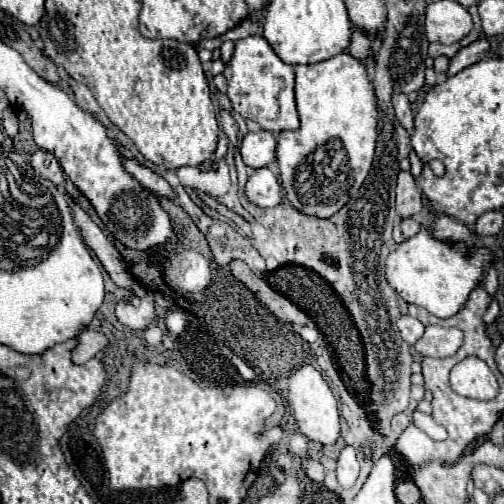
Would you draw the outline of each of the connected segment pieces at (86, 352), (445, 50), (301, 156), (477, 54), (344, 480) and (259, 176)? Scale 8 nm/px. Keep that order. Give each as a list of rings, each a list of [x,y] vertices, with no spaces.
[[[84,330],[84,332],[78,336],[78,346],[76,346],[76,350],[74,350],[72,362],[74,362],[74,364],[84,364],[84,362],[88,362],[90,358],[94,358],[98,352],[102,352],[106,346],[108,346],[106,334],[96,332],[96,330]]]
[[[430,44],[428,56],[438,58],[438,56],[454,56],[460,50],[460,44],[452,44],[452,46],[444,46],[444,44]]]
[[[342,52],[324,62],[296,66],[296,108],[302,126],[278,134],[280,180],[294,208],[316,218],[338,212],[368,176],[374,162],[378,104],[366,66]]]
[[[480,38],[480,40],[472,42],[470,46],[462,48],[462,50],[452,58],[446,76],[454,76],[454,74],[458,74],[460,70],[464,70],[464,68],[480,62],[480,60],[488,54],[488,50],[490,50],[490,42],[488,42],[486,38]]]
[[[344,446],[340,450],[336,474],[338,474],[340,486],[344,486],[344,488],[348,488],[356,482],[356,478],[358,478],[358,460],[356,460],[356,450],[352,446]]]
[[[270,168],[250,170],[250,178],[246,182],[246,194],[250,202],[262,208],[278,206],[282,202],[282,186],[276,172],[272,172]]]

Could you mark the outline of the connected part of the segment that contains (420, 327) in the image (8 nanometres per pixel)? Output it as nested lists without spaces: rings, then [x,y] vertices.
[[[400,316],[398,318],[398,330],[408,344],[414,344],[424,334],[424,324],[412,316]]]

